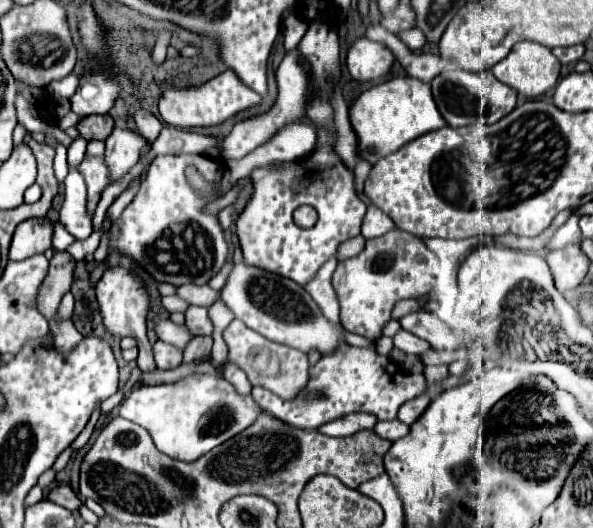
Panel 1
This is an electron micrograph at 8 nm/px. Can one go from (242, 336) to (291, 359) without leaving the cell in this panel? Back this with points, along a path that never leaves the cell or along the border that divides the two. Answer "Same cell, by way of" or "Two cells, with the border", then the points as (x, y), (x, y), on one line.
Same cell, by way of (274, 348), (288, 361)

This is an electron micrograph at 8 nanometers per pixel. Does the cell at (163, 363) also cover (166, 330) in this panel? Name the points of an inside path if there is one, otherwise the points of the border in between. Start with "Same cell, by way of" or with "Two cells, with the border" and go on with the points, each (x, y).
Two cells, with the border (159, 340), (171, 343), (173, 344), (173, 346), (178, 346), (179, 348), (183, 349)

